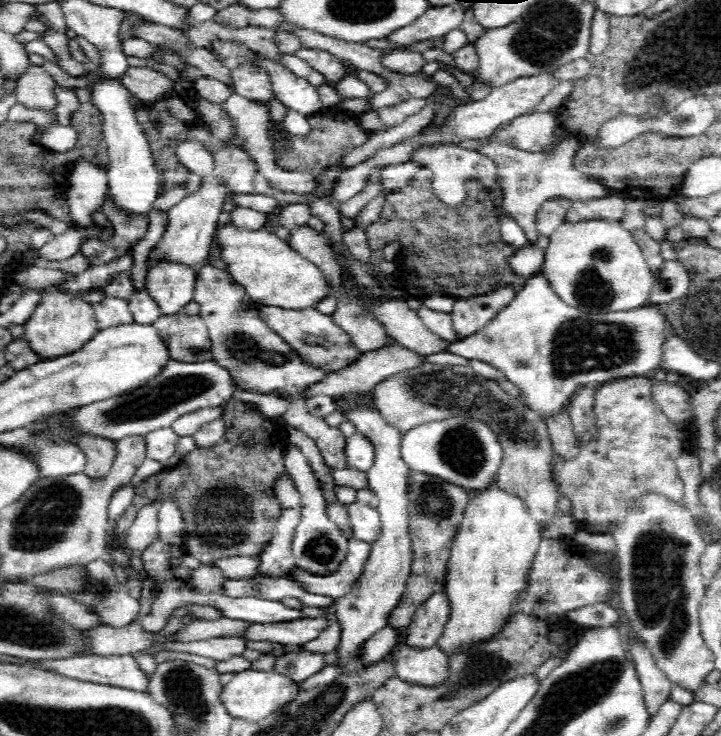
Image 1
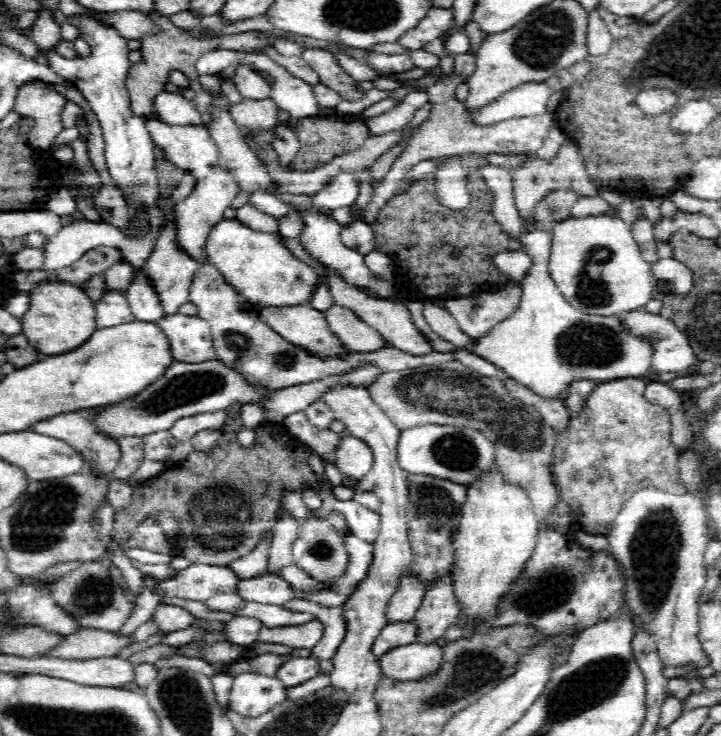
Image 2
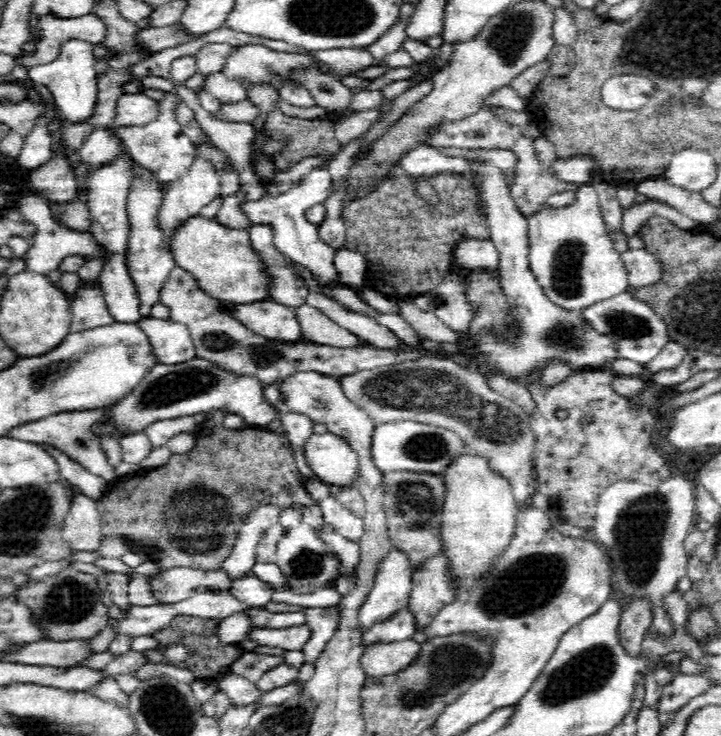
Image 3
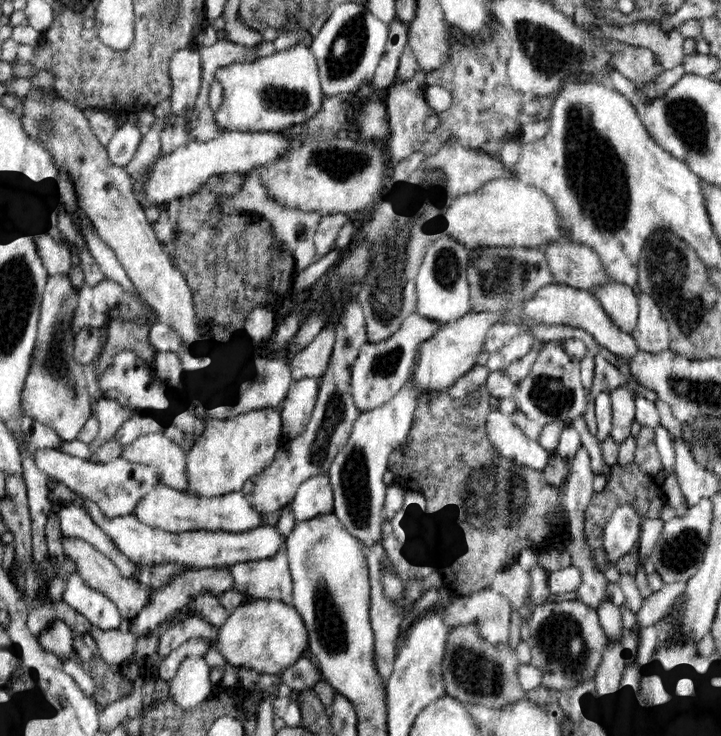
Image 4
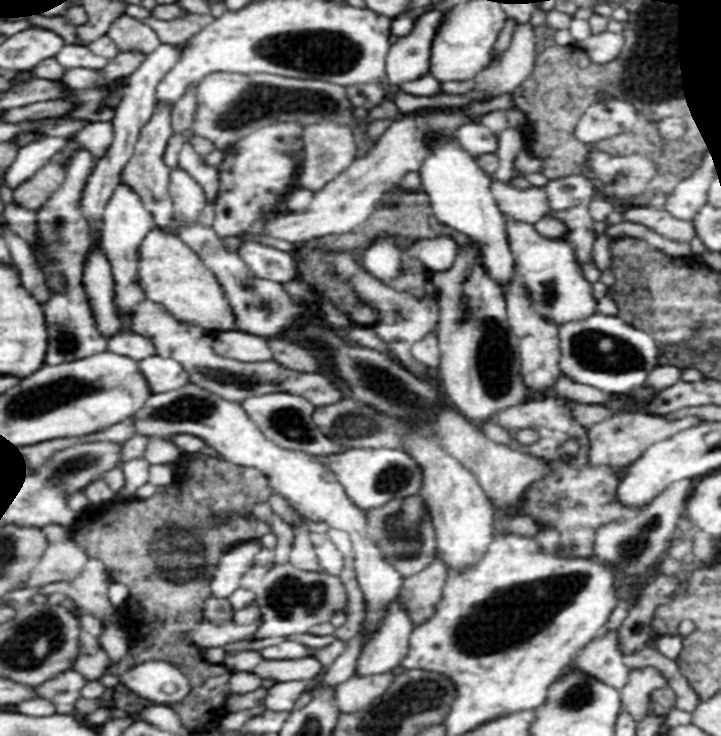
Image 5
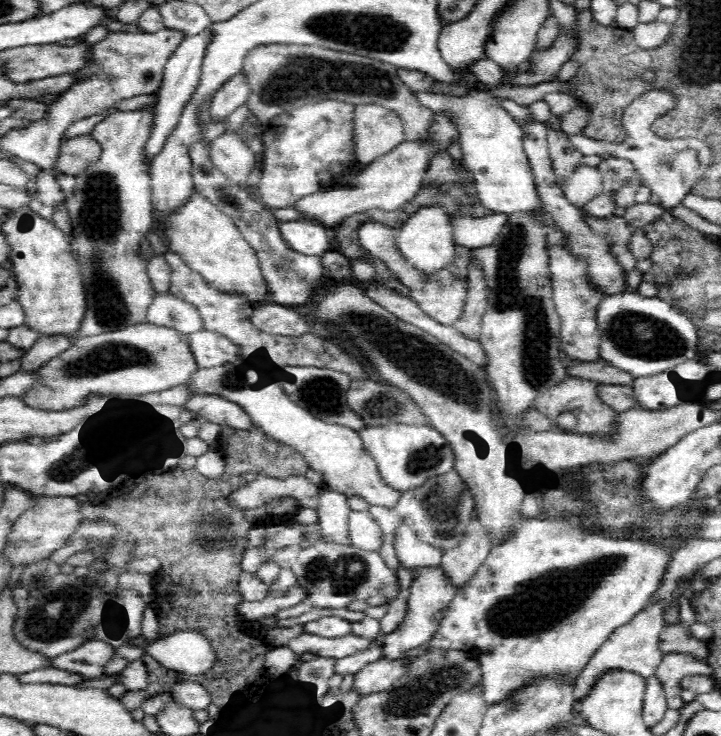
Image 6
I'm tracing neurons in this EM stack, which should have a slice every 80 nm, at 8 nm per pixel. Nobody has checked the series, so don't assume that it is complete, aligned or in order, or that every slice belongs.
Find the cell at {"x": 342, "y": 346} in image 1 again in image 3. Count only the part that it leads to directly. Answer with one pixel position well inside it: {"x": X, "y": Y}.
{"x": 276, "y": 323}

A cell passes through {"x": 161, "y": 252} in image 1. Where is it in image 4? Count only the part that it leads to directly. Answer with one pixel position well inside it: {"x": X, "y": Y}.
{"x": 166, "y": 457}

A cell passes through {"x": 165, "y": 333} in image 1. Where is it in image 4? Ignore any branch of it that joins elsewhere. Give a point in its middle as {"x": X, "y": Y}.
{"x": 316, "y": 496}

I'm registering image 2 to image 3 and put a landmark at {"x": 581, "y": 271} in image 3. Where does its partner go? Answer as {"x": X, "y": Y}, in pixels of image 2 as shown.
{"x": 606, "y": 279}

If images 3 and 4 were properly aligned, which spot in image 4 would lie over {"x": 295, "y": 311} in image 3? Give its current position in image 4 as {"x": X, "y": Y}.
{"x": 296, "y": 374}

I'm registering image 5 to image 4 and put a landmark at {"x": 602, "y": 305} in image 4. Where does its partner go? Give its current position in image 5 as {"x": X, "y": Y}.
{"x": 383, "y": 635}

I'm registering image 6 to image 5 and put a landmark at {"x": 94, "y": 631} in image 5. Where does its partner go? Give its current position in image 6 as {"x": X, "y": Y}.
{"x": 128, "y": 600}

